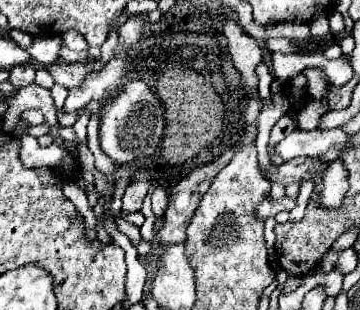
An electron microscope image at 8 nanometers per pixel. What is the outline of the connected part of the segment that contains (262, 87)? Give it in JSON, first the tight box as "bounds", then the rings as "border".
{"bounds":[256,62,274,102],"border":[[[261,62],[259,64],[256,73],[259,78],[258,93],[262,100],[269,102],[272,98],[272,96],[270,96],[272,95],[270,91],[270,84],[274,80],[274,77],[265,62]]]}

